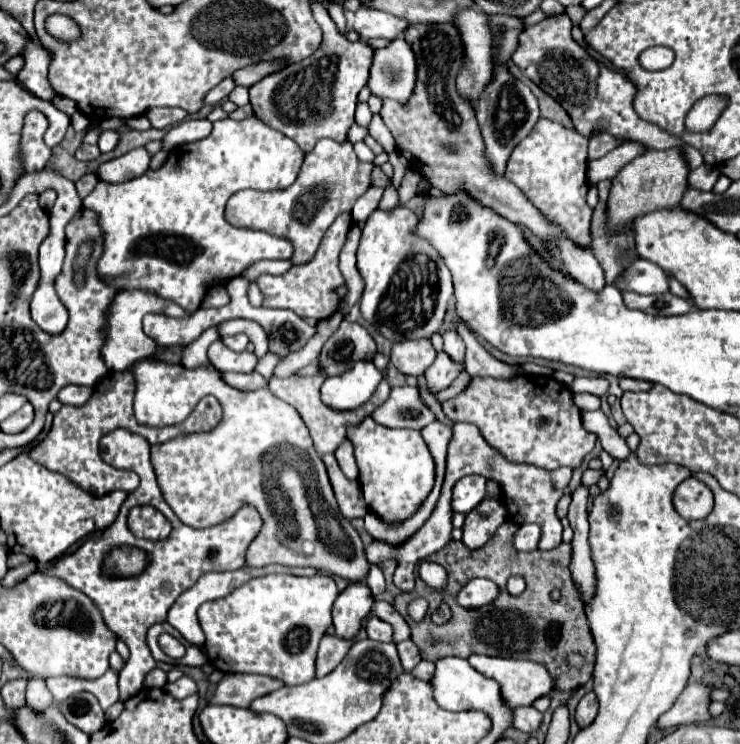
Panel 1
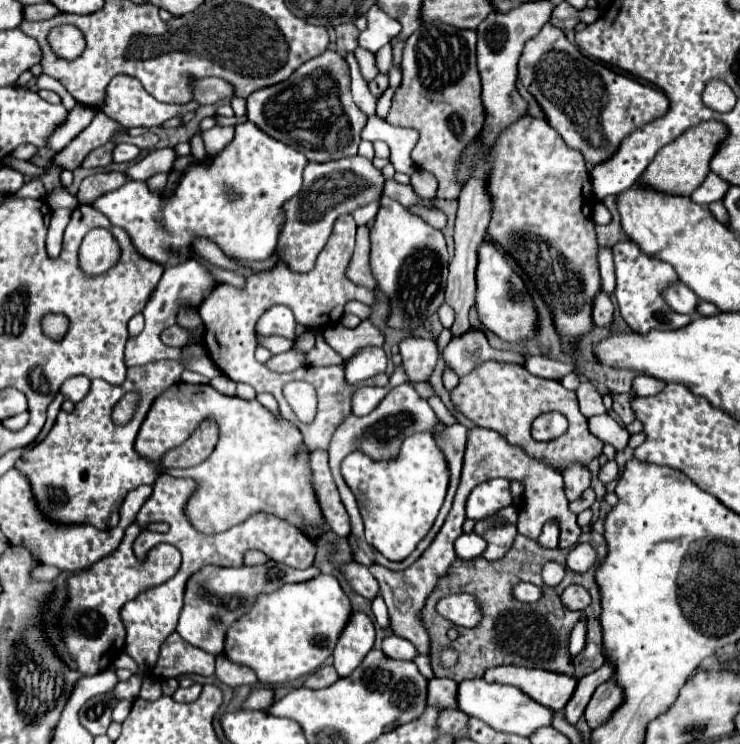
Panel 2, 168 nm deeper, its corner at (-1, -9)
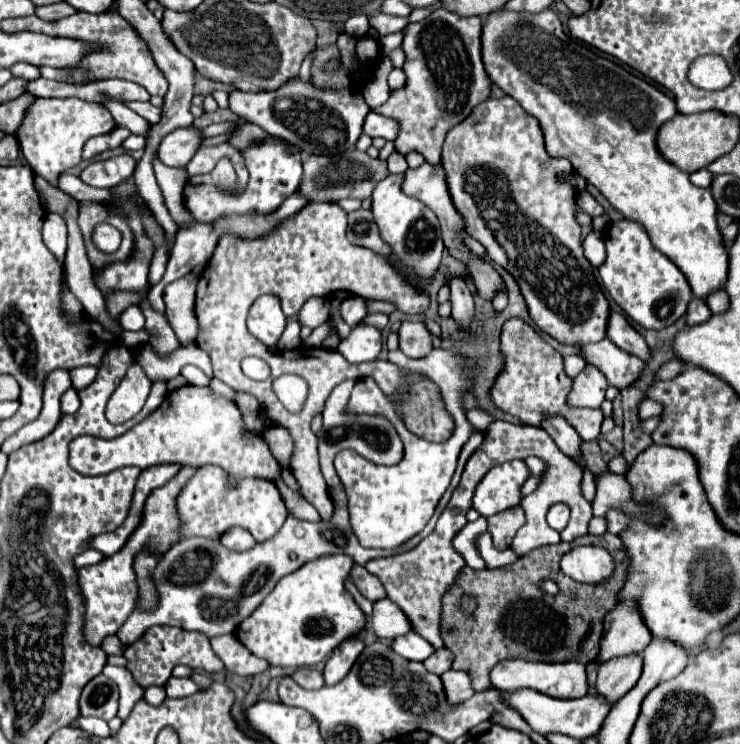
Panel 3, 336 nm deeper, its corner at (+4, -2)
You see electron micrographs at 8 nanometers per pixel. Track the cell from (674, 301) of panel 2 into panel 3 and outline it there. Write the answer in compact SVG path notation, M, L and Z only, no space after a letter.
M693 298L689 302L689 308L687 308L687 324L689 326L703 324L703 322L707 322L707 318L711 318L711 310L705 304L705 300L703 298Z

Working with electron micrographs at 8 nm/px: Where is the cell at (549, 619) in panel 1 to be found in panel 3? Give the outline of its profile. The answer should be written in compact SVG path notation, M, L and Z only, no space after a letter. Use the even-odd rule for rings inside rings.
M603 534L603 536L581 536L575 542L561 542L555 546L541 546L535 548L529 556L521 556L515 564L505 568L485 568L485 570L471 570L465 566L459 574L457 584L443 596L443 624L441 636L445 648L455 654L453 668L463 670L471 676L473 688L477 692L487 690L491 686L489 672L501 660L509 658L523 658L523 660L539 660L539 662L593 662L599 656L599 642L603 636L603 618L605 614L617 604L617 596L625 584L629 572L629 560L625 556L625 546L619 536ZM581 544L603 546L611 552L617 562L617 570L609 582L587 586L575 580L569 580L561 568L559 560L571 548ZM541 580L555 580L559 586L557 596L549 596L541 592ZM471 594L477 602L473 614L463 614L461 610L461 596ZM591 636L591 652L583 650L583 644Z

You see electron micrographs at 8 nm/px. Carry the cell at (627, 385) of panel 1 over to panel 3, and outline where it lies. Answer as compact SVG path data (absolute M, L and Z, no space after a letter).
M675 358L675 360L671 360L671 362L667 362L665 366L661 366L661 370L657 372L657 376L659 376L659 380L669 380L669 378L675 378L675 376L679 376L681 374L681 370L683 370L683 362L679 362L679 358Z

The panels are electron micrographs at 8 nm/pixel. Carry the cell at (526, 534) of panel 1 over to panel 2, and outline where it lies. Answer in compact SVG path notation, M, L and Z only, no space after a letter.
M548 521L542 527L542 533L538 537L538 545L540 547L556 547L558 545L558 523L556 521Z

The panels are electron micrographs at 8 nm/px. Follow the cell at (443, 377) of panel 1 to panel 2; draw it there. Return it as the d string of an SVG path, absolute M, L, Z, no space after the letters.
M470 329L466 335L462 335L458 339L452 339L448 343L448 347L444 349L442 357L444 357L446 367L450 367L458 377L462 377L464 373L470 373L476 365L480 365L480 361L500 361L500 363L520 363L520 365L524 365L524 357L522 355L518 355L518 353L510 355L510 351L496 351L496 349L492 349L488 345L484 333L476 331L476 329Z

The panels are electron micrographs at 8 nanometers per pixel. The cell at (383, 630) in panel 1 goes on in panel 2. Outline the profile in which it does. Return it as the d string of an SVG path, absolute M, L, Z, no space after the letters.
M388 635L382 639L382 651L386 653L386 657L406 659L406 661L412 661L418 655L418 651L408 639L400 639L396 635Z

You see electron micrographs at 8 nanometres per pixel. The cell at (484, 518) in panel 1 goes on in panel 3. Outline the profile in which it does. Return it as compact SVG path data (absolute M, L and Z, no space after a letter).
M521 506L491 516L487 530L489 530L491 536L493 536L495 548L499 548L499 550L509 548L513 536L517 534L517 530L519 530L523 524L525 524L525 512L523 512Z

